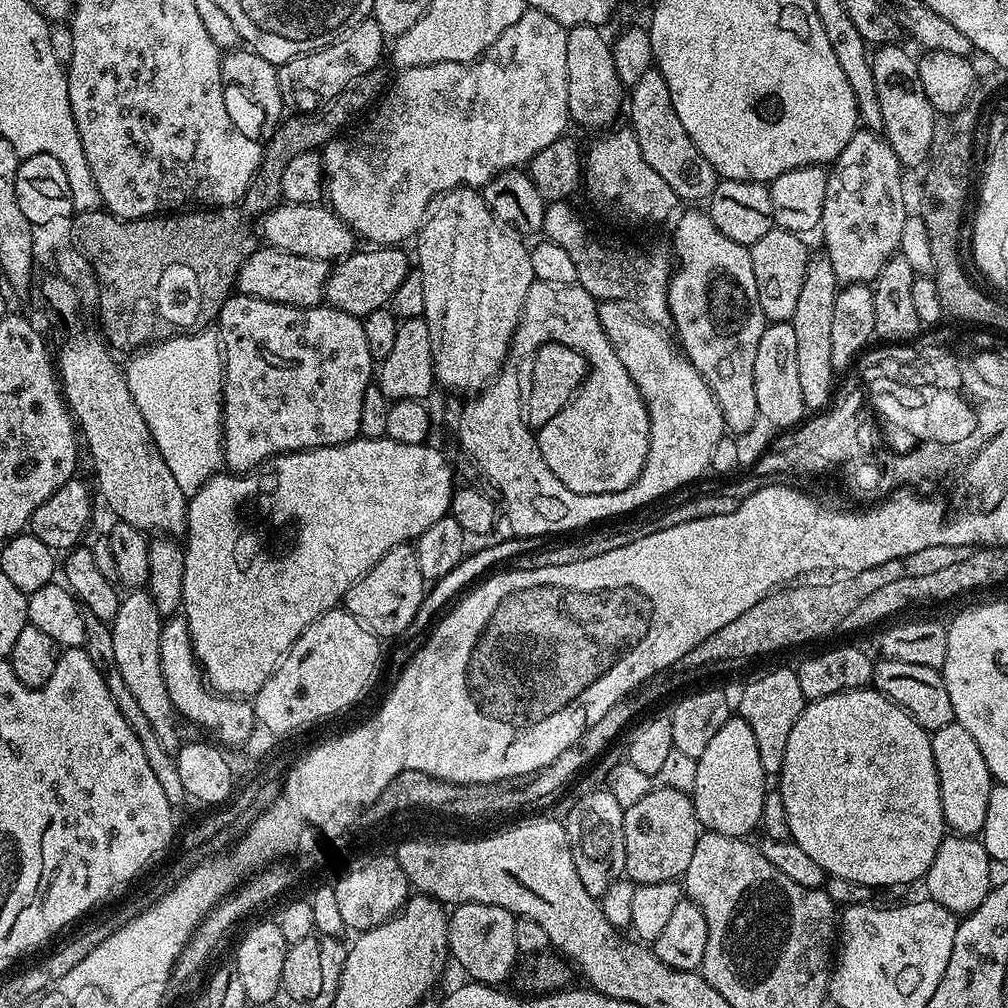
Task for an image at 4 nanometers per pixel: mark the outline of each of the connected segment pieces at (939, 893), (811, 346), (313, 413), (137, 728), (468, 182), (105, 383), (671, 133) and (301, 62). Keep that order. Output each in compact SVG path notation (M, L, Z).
M948 834L938 846L938 854L934 854L934 862L930 862L930 870L924 876L922 887L928 891L925 892L927 899L932 900L935 904L941 904L946 910L957 914L967 914L978 910L978 906L982 906L986 894L992 891L994 887L992 868L994 869L994 862L986 854L983 840L976 836Z
M823 254L809 255L806 278L802 282L798 306L790 323L794 326L794 342L798 346L798 386L802 389L805 409L812 414L829 407L833 399L832 383L838 380L838 373L834 366L830 366L831 329L837 291L838 281L834 268L830 266L830 258Z
M233 294L222 306L218 317L220 347L224 353L224 463L232 474L251 472L259 468L265 460L282 456L285 452L301 452L311 448L325 448L345 444L360 436L362 422L362 398L374 380L374 361L366 346L366 330L361 317L351 316L340 309L329 306L319 308L295 308L285 304L275 304L259 300L253 296Z
M85 615L84 625L86 626L86 638L82 645L84 651L90 654L94 666L98 666L98 670L104 676L104 681L114 698L114 702L118 702L118 710L122 710L122 716L126 718L126 722L130 722L138 742L142 742L142 750L146 750L146 762L150 762L150 770L154 770L154 778L158 778L158 783L162 786L166 798L173 806L180 806L180 803L185 803L186 797L182 786L182 778L178 778L175 755L168 752L166 746L162 746L158 734L154 734L154 726L150 726L146 714L142 714L142 710L134 698L134 693L126 686L126 681L122 678L122 670L118 670L118 662L114 658L114 638L112 637L111 627L105 621L89 615Z
M528 8L506 31L494 41L483 56L463 64L462 62L438 62L427 64L417 68L405 68L399 73L400 77L391 81L390 87L385 91L379 101L380 116L376 116L360 133L356 140L344 140L337 138L325 144L322 149L324 161L324 174L326 177L326 200L333 212L352 227L357 237L373 240L376 246L400 246L403 240L411 241L420 231L421 224L426 219L426 213L433 207L434 201L443 196L445 192L453 188L483 189L495 176L503 172L510 172L527 165L529 160L538 154L550 142L554 142L559 136L569 131L570 117L568 114L568 71L566 70L566 38L568 28L565 25L554 22L550 14L542 14L538 10Z
M72 332L65 338L60 356L58 352L58 379L64 393L64 403L78 425L83 443L84 440L88 443L92 468L96 471L95 487L99 499L100 496L104 499L105 506L116 515L117 521L139 528L145 534L183 537L188 526L189 497L182 494L174 474L170 474L170 466L166 466L150 434L150 426L146 426L146 418L142 418L142 410L134 406L134 394L130 394L125 369L116 365L117 357L110 351L109 345L97 333L96 336L92 332Z
M652 67L646 75L631 85L630 95L626 100L626 116L629 116L630 127L636 136L638 150L642 150L642 158L656 171L674 190L681 201L707 201L716 188L718 177L714 166L702 158L698 146L686 134L686 126L678 122L678 114L674 110L674 102L670 102L670 86L666 86L666 78L662 78L660 69Z
M369 18L325 48L317 48L315 52L287 60L278 68L278 82L285 105L300 114L319 113L322 106L331 104L337 96L341 96L354 78L362 78L362 74L378 67L383 52L385 55L386 37L378 22Z

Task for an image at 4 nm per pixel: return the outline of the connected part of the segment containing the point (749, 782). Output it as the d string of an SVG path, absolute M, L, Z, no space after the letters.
M739 714L729 715L727 722L718 730L718 734L714 734L714 738L710 738L706 750L702 750L702 754L696 760L694 786L690 795L701 825L710 832L741 838L747 837L749 835L747 832L757 831L762 818L766 791L764 779L766 779L766 773L762 766L762 758L758 758L758 741L755 740L754 733L750 731L750 726Z

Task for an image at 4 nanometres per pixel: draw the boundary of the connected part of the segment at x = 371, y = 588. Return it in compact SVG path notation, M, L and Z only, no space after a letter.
M411 543L394 546L374 565L365 576L344 595L342 607L358 622L365 624L376 636L399 638L415 620L423 604L426 581L418 570L416 549Z

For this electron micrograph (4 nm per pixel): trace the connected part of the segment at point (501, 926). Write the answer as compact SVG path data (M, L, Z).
M482 902L457 904L448 917L448 950L453 961L460 963L469 981L478 984L503 985L503 980L517 967L514 926L517 917L502 906L492 906Z

